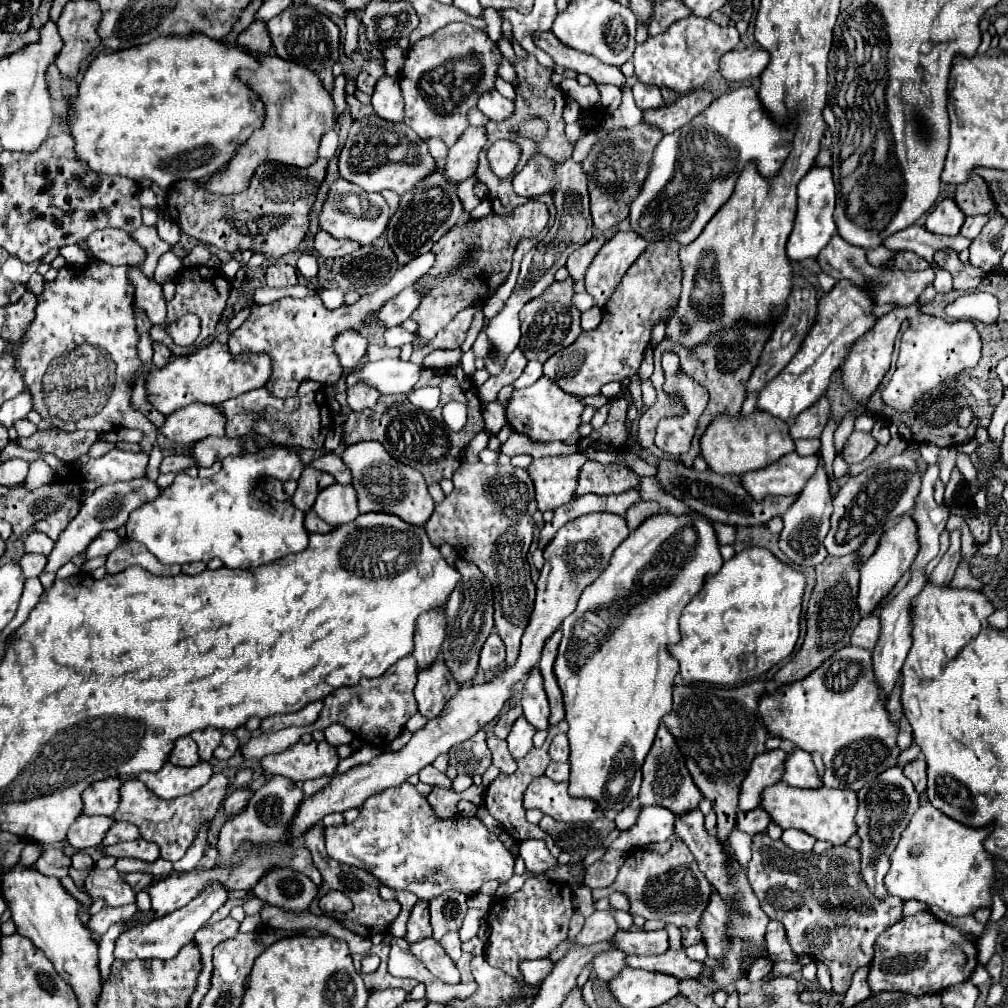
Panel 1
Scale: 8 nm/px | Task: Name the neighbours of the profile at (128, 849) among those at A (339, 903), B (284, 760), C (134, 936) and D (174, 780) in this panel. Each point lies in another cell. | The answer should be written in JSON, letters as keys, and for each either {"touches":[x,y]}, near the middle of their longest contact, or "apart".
{"A":"apart","B":"apart","C":"apart","D":"apart"}

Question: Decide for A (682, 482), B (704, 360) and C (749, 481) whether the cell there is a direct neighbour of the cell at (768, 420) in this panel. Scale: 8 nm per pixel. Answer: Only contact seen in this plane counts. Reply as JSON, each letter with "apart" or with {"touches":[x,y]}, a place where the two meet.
{"A":{"touches":[723,474]},"B":{"touches":[710,424]},"C":{"touches":[769,464]}}

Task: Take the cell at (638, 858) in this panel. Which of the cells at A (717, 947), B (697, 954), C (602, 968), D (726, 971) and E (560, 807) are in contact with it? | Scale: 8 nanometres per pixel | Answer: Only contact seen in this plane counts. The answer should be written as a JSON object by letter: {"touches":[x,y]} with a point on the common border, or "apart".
{"A":{"touches":[701,916]},"B":{"touches":[692,944]},"C":"apart","D":{"touches":[696,862]},"E":"apart"}

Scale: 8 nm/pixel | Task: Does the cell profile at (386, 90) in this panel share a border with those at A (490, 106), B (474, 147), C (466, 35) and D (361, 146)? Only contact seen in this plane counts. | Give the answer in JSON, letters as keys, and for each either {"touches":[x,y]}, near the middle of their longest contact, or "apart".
{"A":"apart","B":"apart","C":{"touches":[402,97]},"D":{"touches":[387,119]}}

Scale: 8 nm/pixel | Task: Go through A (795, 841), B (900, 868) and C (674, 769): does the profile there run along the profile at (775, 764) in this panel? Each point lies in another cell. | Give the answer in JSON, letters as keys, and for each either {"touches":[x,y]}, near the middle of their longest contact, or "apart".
{"A":"apart","B":"apart","C":"apart"}

